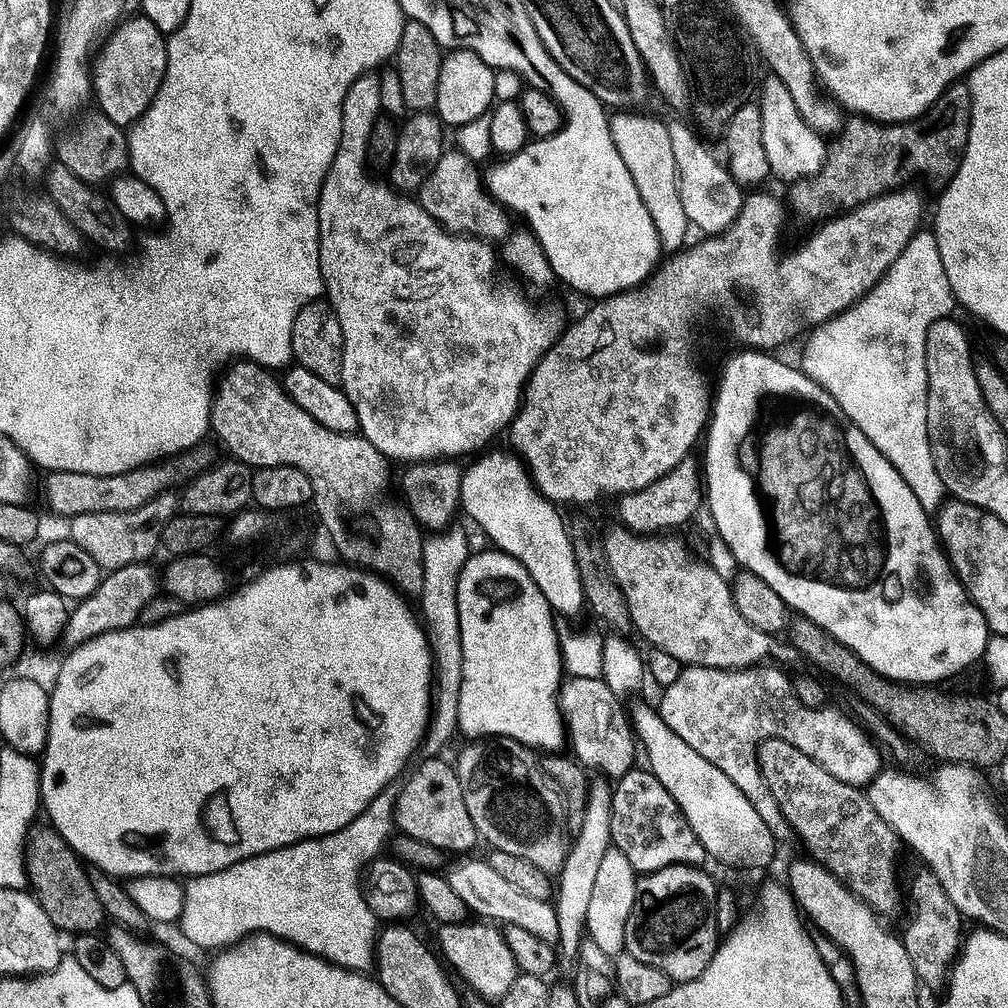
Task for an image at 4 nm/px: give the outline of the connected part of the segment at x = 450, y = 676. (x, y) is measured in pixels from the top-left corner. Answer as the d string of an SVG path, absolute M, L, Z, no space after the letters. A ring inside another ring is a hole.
M457 530L436 534L424 546L424 600L423 619L430 629L430 643L434 653L434 668L438 673L438 691L434 696L434 719L424 738L423 751L436 758L458 732L458 702L464 677L464 655L462 654L462 630L458 610L458 584L460 575L470 555L468 540Z

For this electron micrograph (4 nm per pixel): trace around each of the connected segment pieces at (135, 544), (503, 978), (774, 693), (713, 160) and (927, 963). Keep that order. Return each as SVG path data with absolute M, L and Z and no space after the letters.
M169 490L154 498L154 502L126 514L73 516L70 520L70 539L82 546L82 550L86 550L86 554L90 554L90 558L94 558L94 562L98 562L105 573L117 572L126 566L149 563L153 559L151 556L156 551L161 551L166 526L170 526L170 522L181 511L181 497L177 493L175 496L174 492Z
M488 922L472 923L443 925L439 929L439 955L453 973L456 971L472 987L471 991L475 995L489 1002L502 1001L506 994L510 994L510 986L514 986L514 982L521 976L520 967L518 962L514 962L514 954L510 954L510 946L506 946L503 931L499 927Z
M776 666L738 672L685 667L677 684L663 689L664 697L658 703L658 711L674 734L718 766L742 790L777 841L784 842L787 836L793 835L793 830L760 769L760 748L764 743L772 740L790 742L834 778L861 790L877 779L884 765L881 749L853 717L852 721L846 713L828 707L805 710L792 682L790 686L779 670Z
M680 118L672 119L676 120L665 124L664 131L670 135L670 142L673 147L677 180L679 182L679 198L682 199L682 208L686 211L689 223L695 229L697 227L702 230L704 232L702 234L706 236L719 236L728 230L730 226L736 224L736 220L744 208L745 191L737 183L727 167L721 161L719 163L717 158L698 140L699 135L690 124L688 126L686 123L680 121L683 120Z
M926 876L926 878L916 879L910 892L912 894L912 920L907 924L904 934L902 933L902 941L907 954L910 955L910 962L914 965L917 981L923 987L940 987L941 989L949 977L952 965L955 963L962 946L964 933L962 934L961 928L964 926L964 919L936 877Z

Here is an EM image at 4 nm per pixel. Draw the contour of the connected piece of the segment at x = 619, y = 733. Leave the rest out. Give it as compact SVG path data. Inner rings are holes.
M603 678L569 679L560 694L560 711L564 714L571 755L585 769L601 768L613 781L622 779L637 767L638 739L629 713L624 713L623 702Z

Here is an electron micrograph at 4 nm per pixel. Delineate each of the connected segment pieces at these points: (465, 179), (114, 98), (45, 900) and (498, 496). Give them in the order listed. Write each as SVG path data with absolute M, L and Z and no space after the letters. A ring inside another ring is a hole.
M445 151L420 188L418 202L447 232L485 242L504 242L510 233L509 213L492 199L479 170L462 151Z
M143 14L133 15L125 19L124 23L108 37L94 60L92 68L92 90L95 103L100 103L99 111L111 124L118 125L125 130L131 129L150 110L152 99L158 94L158 90L164 81L164 75L168 69L168 41L166 34L154 26L148 17Z
M43 827L31 829L25 850L31 891L46 910L50 922L54 922L61 933L72 932L73 937L99 933L100 927L106 924L106 917L102 902L98 902L98 893L94 891L94 886L90 886L85 861L76 855L76 851L61 838L55 828Z
M492 456L463 473L461 509L495 543L499 551L521 561L553 611L576 616L587 605L578 569L575 541L560 514L561 509L537 490L531 472L519 457Z

